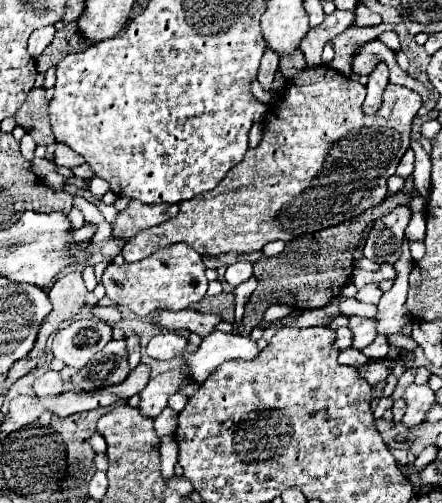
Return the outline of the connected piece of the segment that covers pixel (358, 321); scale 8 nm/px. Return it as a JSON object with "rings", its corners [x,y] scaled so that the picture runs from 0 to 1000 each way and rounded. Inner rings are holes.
{"rings":[[[792,628],[787,652],[796,656],[796,692],[805,696],[819,696],[851,672],[851,640],[837,632]]]}

